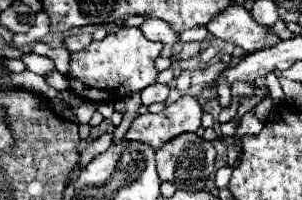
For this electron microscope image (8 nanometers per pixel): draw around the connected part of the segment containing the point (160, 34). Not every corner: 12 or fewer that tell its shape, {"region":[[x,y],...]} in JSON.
{"region":[[147,18],[141,26],[149,40],[173,46],[179,34],[157,18]]}

